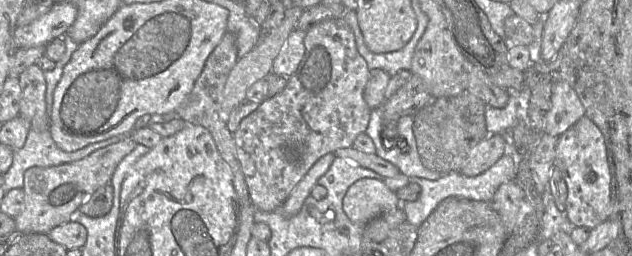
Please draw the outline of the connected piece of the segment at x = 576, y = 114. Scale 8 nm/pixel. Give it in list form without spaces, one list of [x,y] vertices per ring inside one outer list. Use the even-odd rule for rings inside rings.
[[[554,81],[543,133],[559,137],[584,115],[585,109],[575,90],[565,81]]]

